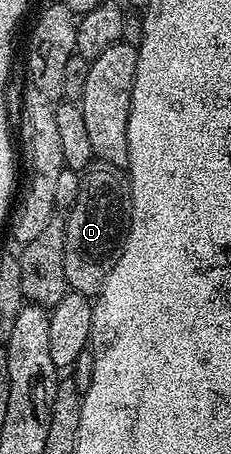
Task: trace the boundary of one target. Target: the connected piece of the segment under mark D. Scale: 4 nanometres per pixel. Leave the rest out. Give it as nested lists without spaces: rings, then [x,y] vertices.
[[[92,162],[79,180],[77,201],[66,212],[65,281],[68,288],[88,297],[98,296],[117,257],[121,257],[131,227],[131,180],[117,165]]]

